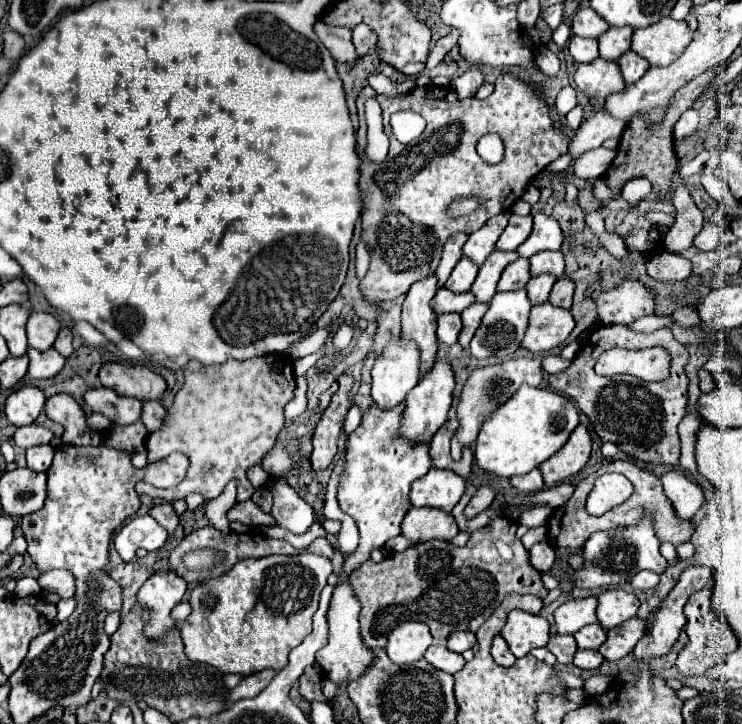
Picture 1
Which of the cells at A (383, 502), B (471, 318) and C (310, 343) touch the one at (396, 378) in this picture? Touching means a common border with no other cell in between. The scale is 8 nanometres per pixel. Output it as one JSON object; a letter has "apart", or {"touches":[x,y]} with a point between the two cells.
{"A":{"touches":[390,407]},"B":"apart","C":"apart"}

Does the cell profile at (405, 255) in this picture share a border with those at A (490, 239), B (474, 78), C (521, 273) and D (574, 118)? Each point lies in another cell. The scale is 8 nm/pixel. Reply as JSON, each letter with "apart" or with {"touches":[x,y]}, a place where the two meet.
{"A":{"touches":[488,219]},"B":{"touches":[456,95]},"C":"apart","D":{"touches":[563,129]}}

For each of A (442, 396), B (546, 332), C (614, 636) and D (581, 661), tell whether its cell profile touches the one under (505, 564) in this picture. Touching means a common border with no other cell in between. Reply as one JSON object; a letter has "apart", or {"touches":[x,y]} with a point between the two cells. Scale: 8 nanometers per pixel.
{"A":"apart","B":"apart","C":"apart","D":"apart"}

